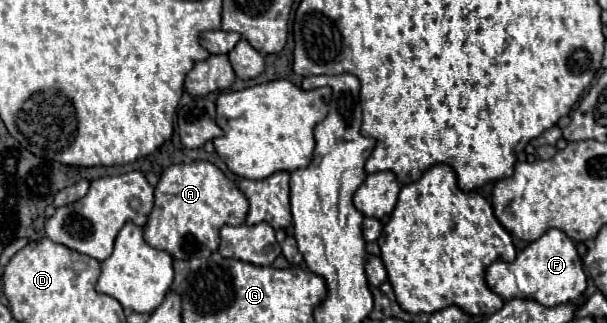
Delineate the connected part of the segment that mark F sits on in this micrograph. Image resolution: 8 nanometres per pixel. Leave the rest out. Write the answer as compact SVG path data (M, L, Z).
M548 230L540 240L526 246L514 262L494 262L486 270L486 284L504 300L524 298L542 306L560 306L574 302L586 290L586 274L572 240L562 230Z

